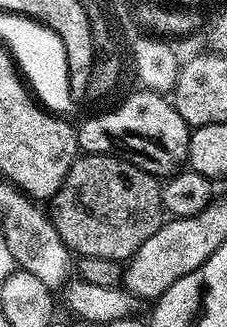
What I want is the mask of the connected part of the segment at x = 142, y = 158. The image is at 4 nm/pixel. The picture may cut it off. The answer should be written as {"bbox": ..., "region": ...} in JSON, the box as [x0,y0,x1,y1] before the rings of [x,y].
{"bbox":[77,88,191,176],"region":[[[141,88],[128,93],[128,99],[130,102],[126,102],[117,114],[110,114],[101,121],[90,116],[82,127],[77,127],[79,151],[82,154],[117,154],[155,176],[175,173],[187,161],[191,127],[187,126],[180,112],[176,112],[173,101],[161,93]]]}

